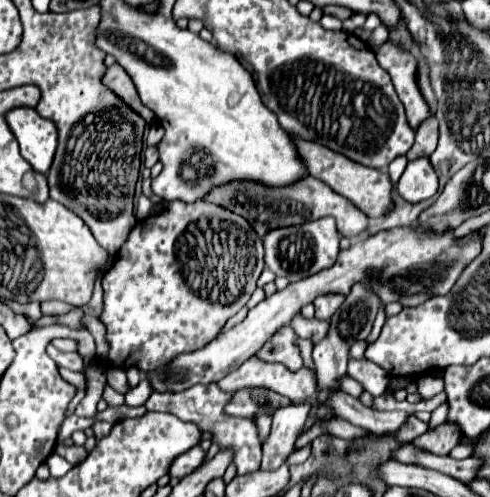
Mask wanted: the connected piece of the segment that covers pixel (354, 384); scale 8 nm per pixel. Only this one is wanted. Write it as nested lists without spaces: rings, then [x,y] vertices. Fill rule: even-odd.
[[[349,374],[341,376],[341,380],[339,380],[339,386],[341,386],[345,392],[353,394],[353,396],[359,396],[359,394],[363,392],[363,386],[361,386],[357,380],[353,380]]]

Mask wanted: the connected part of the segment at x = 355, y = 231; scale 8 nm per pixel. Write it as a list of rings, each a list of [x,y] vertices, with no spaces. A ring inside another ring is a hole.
[[[305,176],[303,180],[299,180],[299,184],[293,184],[293,188],[261,188],[259,184],[251,182],[235,182],[213,190],[207,196],[207,200],[231,208],[233,212],[247,218],[255,228],[255,232],[259,234],[259,238],[263,238],[271,228],[303,224],[325,216],[333,216],[337,220],[337,228],[345,238],[357,238],[369,226],[369,218],[357,206],[353,206],[347,198],[339,196],[337,192],[331,192],[331,188],[325,182],[313,176]]]

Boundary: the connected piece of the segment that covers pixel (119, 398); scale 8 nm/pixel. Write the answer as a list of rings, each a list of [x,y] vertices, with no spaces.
[[[107,384],[104,388],[102,397],[107,400],[109,406],[117,406],[117,404],[124,404],[125,402],[125,396],[119,392],[115,392],[115,390]]]

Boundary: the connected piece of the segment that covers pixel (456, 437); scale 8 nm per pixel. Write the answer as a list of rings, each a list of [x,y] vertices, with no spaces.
[[[443,422],[437,428],[429,428],[425,434],[421,434],[419,438],[415,438],[413,442],[423,448],[429,450],[433,454],[439,456],[447,456],[459,442],[461,442],[461,428],[453,422]]]

